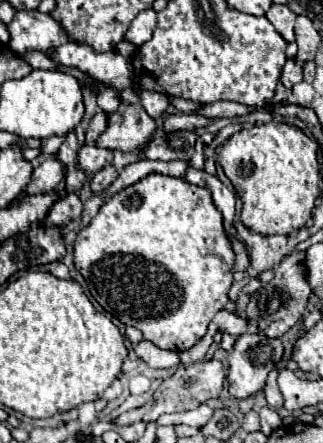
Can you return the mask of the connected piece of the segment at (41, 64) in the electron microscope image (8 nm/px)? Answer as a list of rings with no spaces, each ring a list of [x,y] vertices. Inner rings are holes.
[[[28,50],[24,54],[18,54],[22,60],[28,60],[28,64],[32,64],[32,68],[42,68],[42,70],[56,70],[54,60],[50,60],[46,54],[38,52],[38,50]]]

